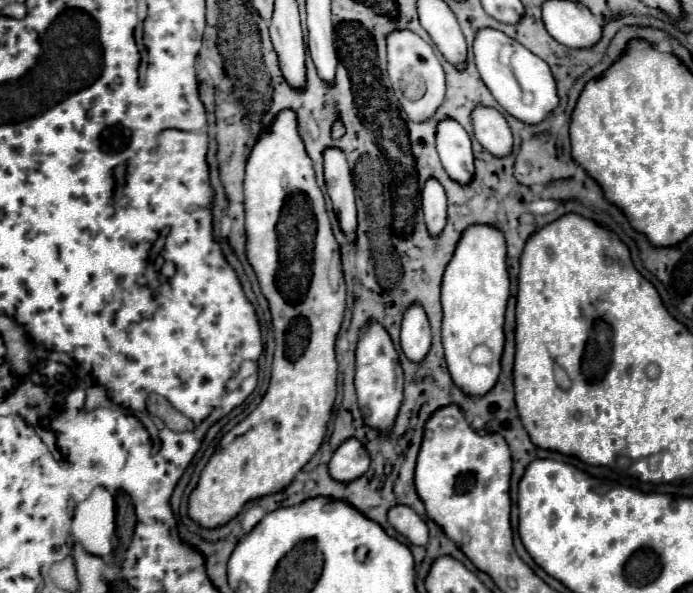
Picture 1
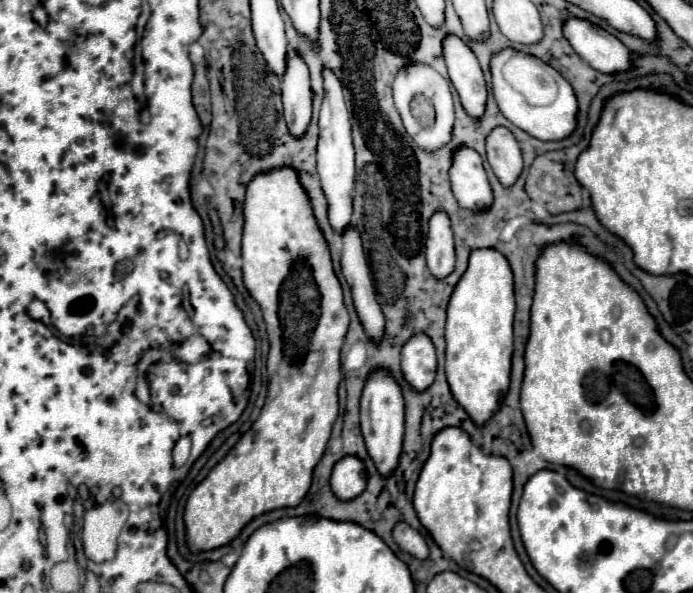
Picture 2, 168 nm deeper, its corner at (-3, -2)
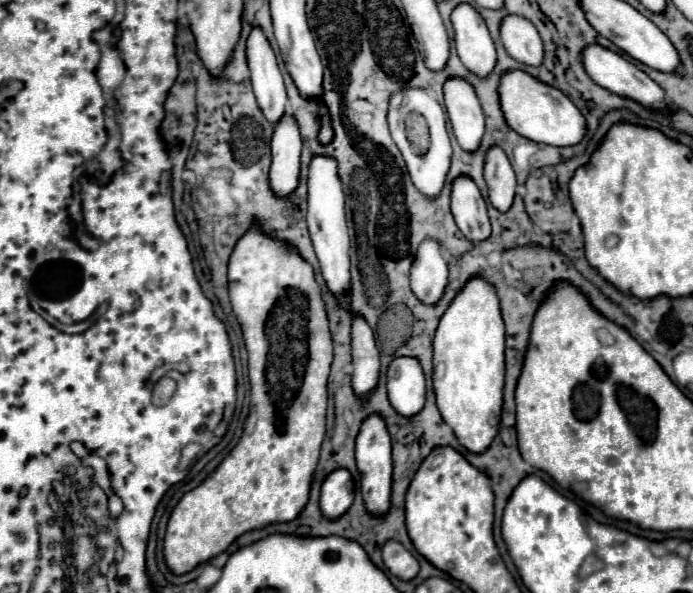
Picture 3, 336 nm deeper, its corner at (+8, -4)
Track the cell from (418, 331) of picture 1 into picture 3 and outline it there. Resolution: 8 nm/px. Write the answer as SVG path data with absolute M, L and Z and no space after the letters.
M398 357L388 367L388 399L398 415L414 417L424 407L424 373L416 359Z

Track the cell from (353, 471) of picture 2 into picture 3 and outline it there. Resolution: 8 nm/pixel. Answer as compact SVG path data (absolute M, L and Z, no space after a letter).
M344 469L332 471L328 479L322 483L320 491L320 511L326 519L336 521L348 507L352 505L354 499L354 485L352 485L352 475Z

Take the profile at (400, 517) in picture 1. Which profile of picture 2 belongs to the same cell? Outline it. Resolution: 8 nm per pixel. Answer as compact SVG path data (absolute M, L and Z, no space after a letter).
M399 521L399 523L395 525L395 529L393 529L393 539L397 541L397 545L399 545L403 551L415 555L417 559L425 559L425 557L429 555L429 547L427 547L423 535L421 535L419 531L415 531L411 525L407 525L405 521Z

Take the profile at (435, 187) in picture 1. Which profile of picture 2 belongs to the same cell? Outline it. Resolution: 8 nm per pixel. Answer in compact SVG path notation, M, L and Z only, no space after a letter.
M435 211L429 219L427 233L427 267L429 271L443 279L455 267L455 249L453 249L453 229L451 219L445 211Z

